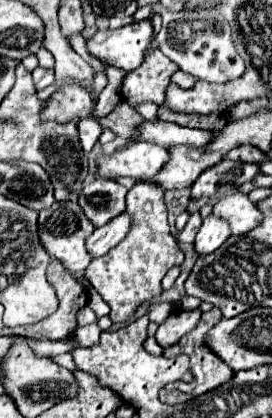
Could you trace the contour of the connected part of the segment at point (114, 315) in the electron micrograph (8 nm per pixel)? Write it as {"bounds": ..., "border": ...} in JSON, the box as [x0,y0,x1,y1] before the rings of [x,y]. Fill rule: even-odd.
{"bounds":[84,184,184,322],"border":[[[136,184],[126,196],[126,204],[128,204],[128,214],[132,218],[128,234],[106,256],[92,260],[84,272],[94,290],[112,308],[108,314],[112,322],[126,322],[140,304],[158,298],[162,292],[160,282],[164,274],[172,266],[180,266],[184,260],[184,254],[178,248],[178,242],[168,228],[164,190],[160,190],[160,186]]]}

